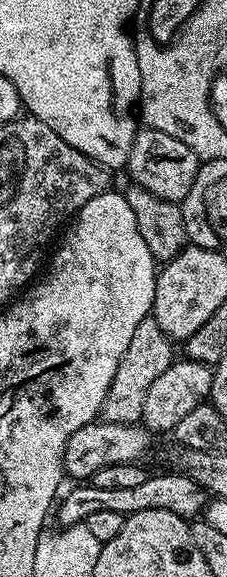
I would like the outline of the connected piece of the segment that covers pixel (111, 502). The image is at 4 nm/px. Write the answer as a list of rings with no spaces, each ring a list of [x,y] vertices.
[[[153,472],[140,486],[128,489],[94,487],[91,483],[77,484],[75,486],[77,489],[70,490],[68,494],[65,492],[59,498],[54,509],[54,517],[60,520],[57,522],[61,526],[81,524],[91,513],[97,511],[118,511],[125,515],[137,513],[138,511],[174,511],[174,515],[179,517],[185,519],[195,518],[205,508],[205,489],[198,483],[194,483],[194,479],[190,479],[185,473],[171,472]]]

